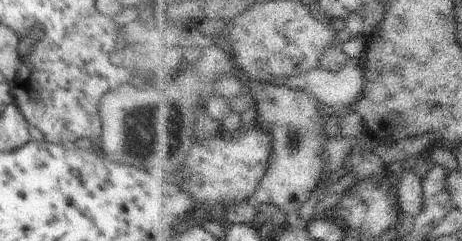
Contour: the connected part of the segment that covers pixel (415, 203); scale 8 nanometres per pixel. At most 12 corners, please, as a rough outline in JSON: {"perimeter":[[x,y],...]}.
{"perimeter":[[407,162],[399,182],[403,213],[424,211],[423,178]]}

